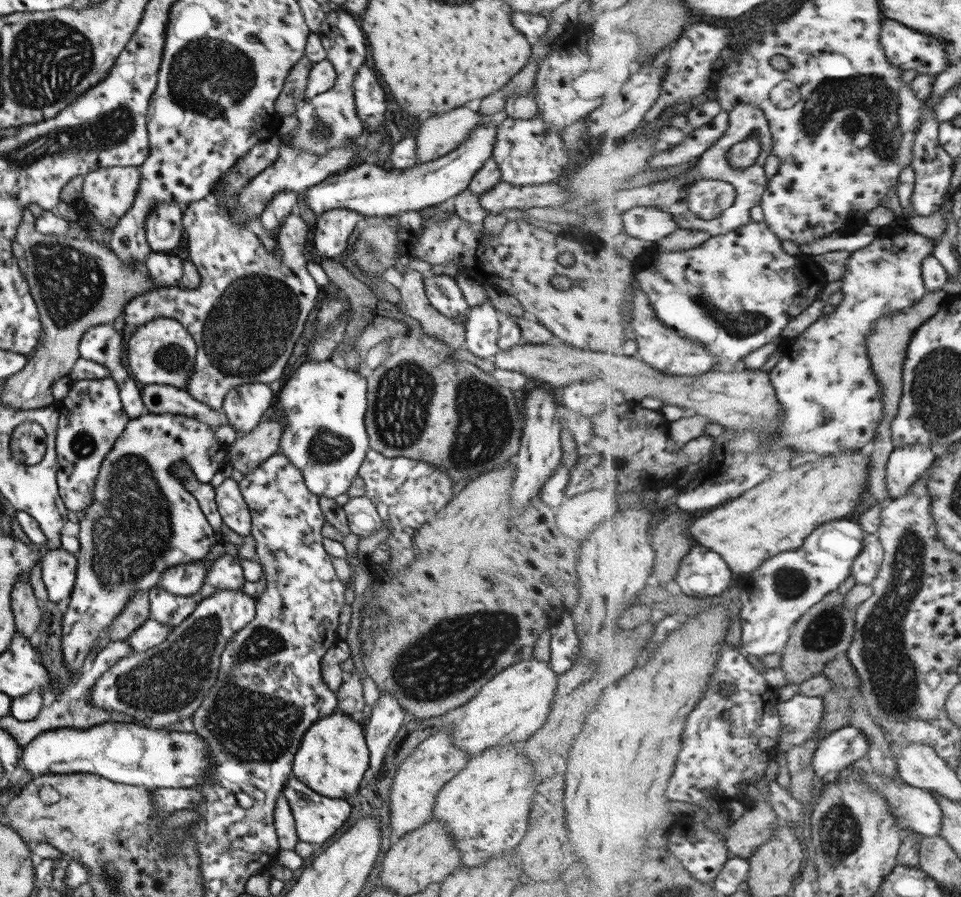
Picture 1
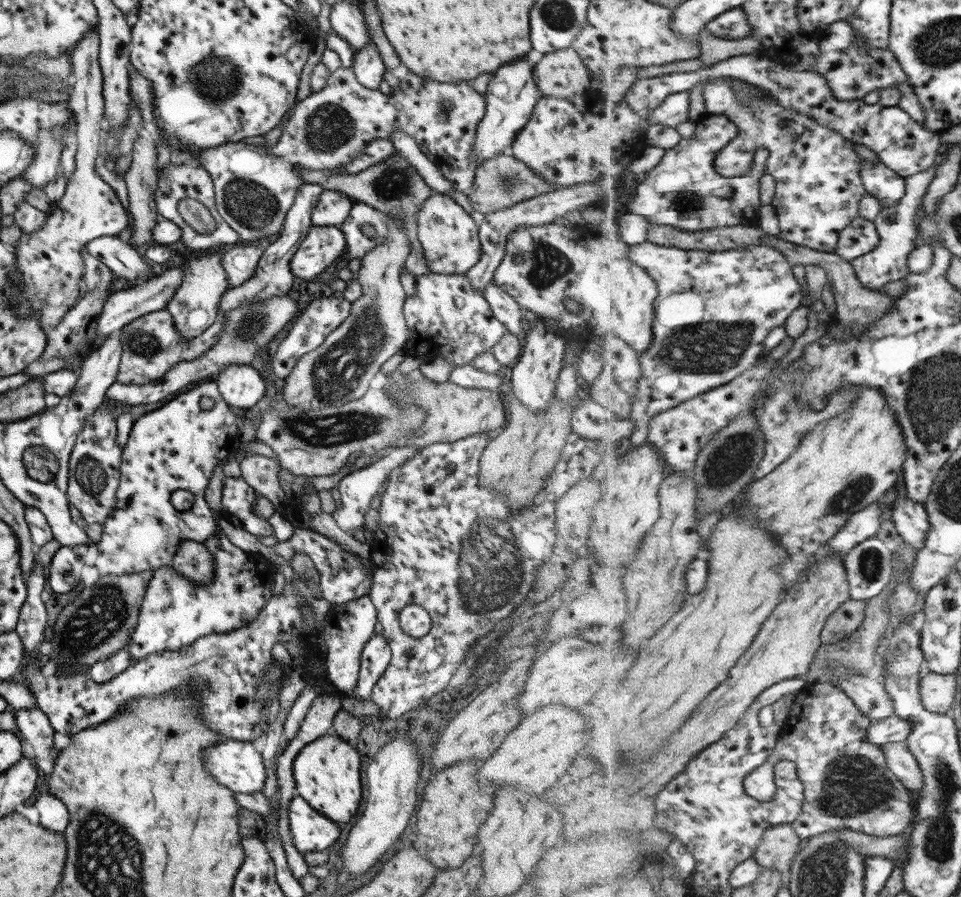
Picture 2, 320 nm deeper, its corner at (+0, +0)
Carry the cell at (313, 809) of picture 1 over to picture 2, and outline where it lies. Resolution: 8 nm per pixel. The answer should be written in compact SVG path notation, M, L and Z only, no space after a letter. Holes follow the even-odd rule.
M298 794L286 804L291 843L297 853L323 851L339 837L337 824L313 810Z

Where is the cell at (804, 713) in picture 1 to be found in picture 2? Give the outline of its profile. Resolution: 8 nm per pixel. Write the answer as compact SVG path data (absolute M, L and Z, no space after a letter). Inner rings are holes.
M829 682L808 683L798 692L791 717L785 724L780 748L770 757L773 764L793 761L804 784L804 804L802 813L791 823L801 839L829 833L839 828L861 831L861 833L889 837L901 835L911 830L916 817L915 793L902 783L889 768L884 749L872 743L868 729L873 720L866 715L856 702L840 687Z

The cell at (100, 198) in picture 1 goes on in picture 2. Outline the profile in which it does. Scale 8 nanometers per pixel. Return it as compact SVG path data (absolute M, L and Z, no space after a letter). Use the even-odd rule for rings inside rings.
M97 22L92 30L88 30L78 39L70 53L71 88L68 94L67 108L74 114L76 120L76 149L75 168L66 182L63 196L56 202L59 210L65 214L63 218L46 218L44 225L28 233L22 233L14 248L16 288L20 290L14 306L20 314L30 314L32 310L38 312L38 325L45 331L57 326L65 313L78 301L79 285L84 270L82 247L90 240L104 236L118 236L128 223L128 216L115 191L105 183L95 172L97 149L100 146L101 134L104 126L104 102L102 99L102 74L98 63L98 33Z

